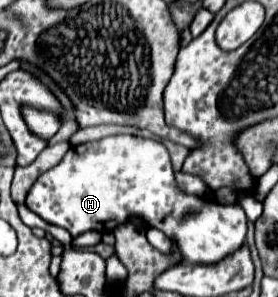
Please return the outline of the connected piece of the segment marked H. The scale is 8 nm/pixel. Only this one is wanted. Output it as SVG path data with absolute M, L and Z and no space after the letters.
M115 135L115 137L105 137L101 141L71 147L53 169L45 171L33 183L27 195L27 207L47 223L67 229L71 237L77 237L85 231L109 233L117 225L125 223L129 215L139 215L147 219L151 227L161 229L167 237L175 237L185 263L195 263L195 265L213 265L223 261L227 253L235 253L235 249L239 249L239 245L245 243L245 233L247 233L247 217L239 205L207 203L201 197L181 193L181 189L175 185L165 145L153 139L141 139L133 135Z

